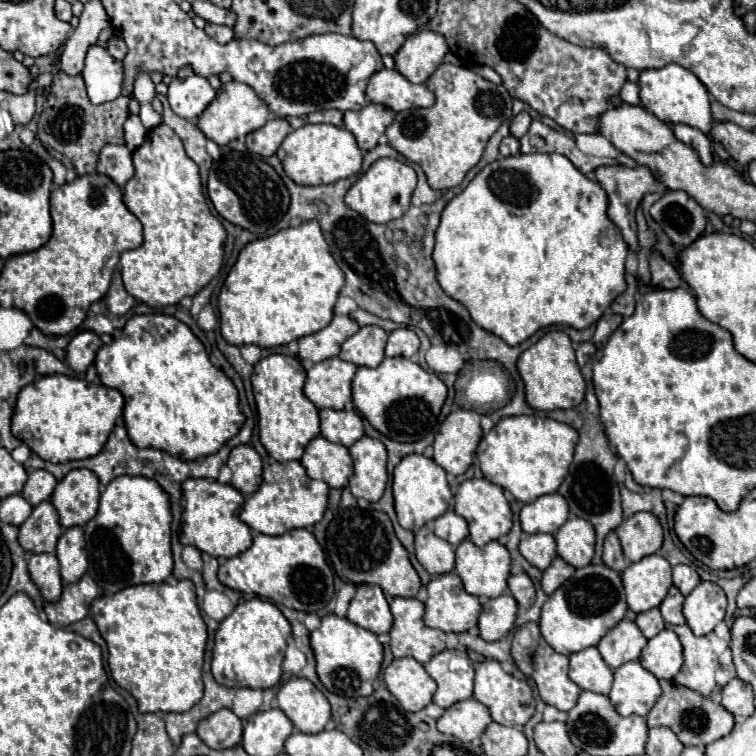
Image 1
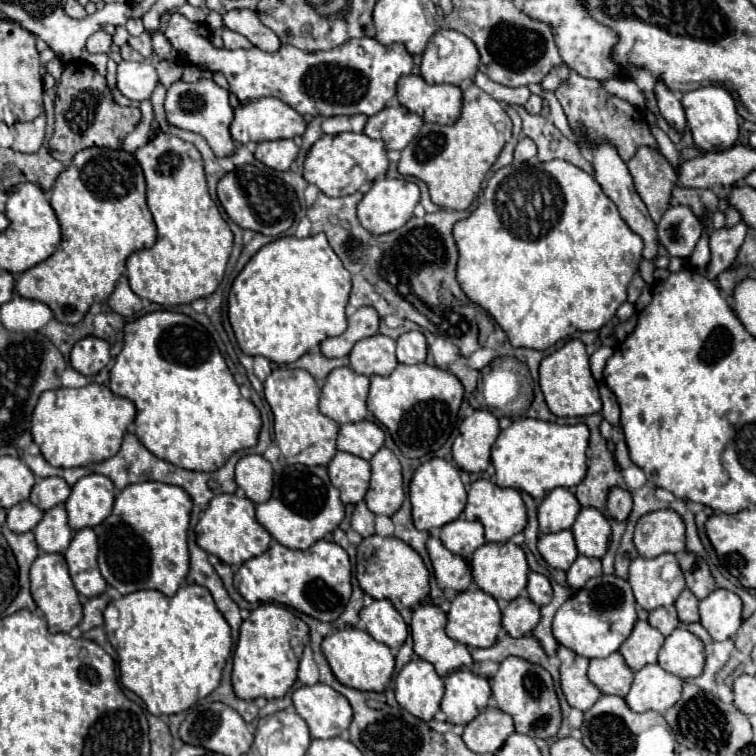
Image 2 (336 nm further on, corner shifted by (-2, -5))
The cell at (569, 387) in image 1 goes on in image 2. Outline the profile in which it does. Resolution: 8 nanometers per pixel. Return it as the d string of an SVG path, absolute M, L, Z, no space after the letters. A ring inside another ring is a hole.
M568 340L540 362L540 390L550 412L556 416L588 416L602 410L598 384L590 374L588 354L582 340Z

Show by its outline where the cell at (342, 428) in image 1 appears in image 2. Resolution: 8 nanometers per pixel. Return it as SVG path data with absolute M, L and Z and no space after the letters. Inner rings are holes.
M354 422L342 424L338 432L338 450L370 460L384 444L384 432L376 422Z

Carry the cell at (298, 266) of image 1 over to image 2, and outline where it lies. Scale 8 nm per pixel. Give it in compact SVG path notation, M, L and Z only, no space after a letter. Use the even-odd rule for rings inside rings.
M326 234L298 240L282 236L262 246L236 276L228 296L228 318L244 354L266 356L276 364L296 362L312 346L346 330L344 308L350 274L330 248Z

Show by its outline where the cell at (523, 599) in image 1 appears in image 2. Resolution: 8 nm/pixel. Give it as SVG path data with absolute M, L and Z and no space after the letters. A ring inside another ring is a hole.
M530 572L526 592L528 592L528 598L538 606L548 604L552 598L552 586L550 586L548 578L542 574L536 574L536 572Z

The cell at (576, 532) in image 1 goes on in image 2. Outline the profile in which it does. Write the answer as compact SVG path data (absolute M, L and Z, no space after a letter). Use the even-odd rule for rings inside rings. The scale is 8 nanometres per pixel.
M582 508L574 526L572 534L576 540L576 548L580 554L588 558L602 558L608 550L610 538L610 524L604 514L596 508Z

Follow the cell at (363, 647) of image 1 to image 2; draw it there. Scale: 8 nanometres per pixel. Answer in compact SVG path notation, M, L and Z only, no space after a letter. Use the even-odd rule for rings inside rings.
M346 628L346 630L336 630L328 634L322 640L322 652L338 678L340 684L346 684L356 690L366 690L366 692L382 692L394 672L394 654L386 644L376 642L368 632L358 630L358 628Z

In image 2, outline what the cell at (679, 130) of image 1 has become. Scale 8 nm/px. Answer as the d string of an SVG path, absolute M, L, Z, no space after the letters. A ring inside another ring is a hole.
M662 82L656 84L656 90L654 92L656 92L660 114L666 118L666 122L676 132L684 132L686 130L686 116L684 116L684 108L682 108L680 100Z

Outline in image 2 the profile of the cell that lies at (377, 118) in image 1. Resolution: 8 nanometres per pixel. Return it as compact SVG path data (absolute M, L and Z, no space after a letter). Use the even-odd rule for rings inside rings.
M394 106L370 116L364 126L364 134L374 140L382 140L388 150L402 150L416 136L422 124L420 116L402 106Z

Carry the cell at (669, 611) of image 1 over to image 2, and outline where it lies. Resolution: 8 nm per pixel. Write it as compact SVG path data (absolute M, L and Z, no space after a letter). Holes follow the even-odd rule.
M684 588L682 590L682 594L676 598L676 610L678 610L678 618L680 618L680 622L698 622L698 600L696 600L696 596L688 590L688 588Z

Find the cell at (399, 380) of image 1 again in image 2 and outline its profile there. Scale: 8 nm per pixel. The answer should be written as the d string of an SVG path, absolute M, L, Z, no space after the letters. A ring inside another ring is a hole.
M398 364L388 376L372 376L368 392L368 410L382 422L396 446L408 458L422 458L428 452L434 452L448 440L454 430L458 408L464 396L460 380L448 370L422 364Z

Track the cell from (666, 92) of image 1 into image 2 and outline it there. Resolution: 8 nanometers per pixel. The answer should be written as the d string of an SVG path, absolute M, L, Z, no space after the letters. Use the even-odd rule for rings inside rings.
M702 86L702 88L690 90L682 96L682 106L686 112L690 132L694 136L694 144L700 150L716 152L716 150L726 150L734 146L738 138L738 128L740 128L740 116L736 112L736 104L728 90L724 90L722 86Z

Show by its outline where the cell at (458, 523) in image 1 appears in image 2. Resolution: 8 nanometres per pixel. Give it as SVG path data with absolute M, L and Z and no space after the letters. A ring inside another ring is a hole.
M458 518L458 520L442 526L440 540L450 552L462 556L464 560L470 560L472 552L486 542L482 524L478 520L470 522L466 518Z

